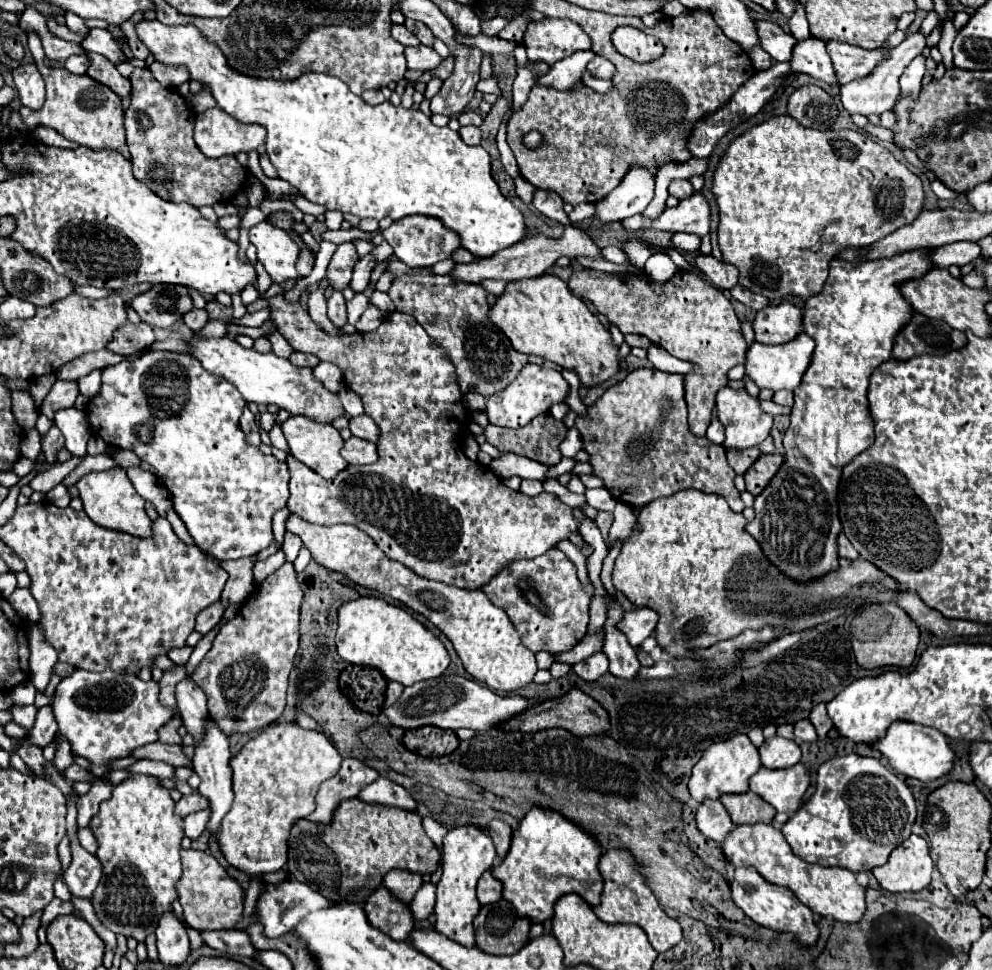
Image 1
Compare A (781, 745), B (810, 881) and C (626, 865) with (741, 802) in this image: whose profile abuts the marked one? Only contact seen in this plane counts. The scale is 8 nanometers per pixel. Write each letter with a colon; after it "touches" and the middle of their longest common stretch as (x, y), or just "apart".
A: apart
B: touches (752, 824)
C: apart

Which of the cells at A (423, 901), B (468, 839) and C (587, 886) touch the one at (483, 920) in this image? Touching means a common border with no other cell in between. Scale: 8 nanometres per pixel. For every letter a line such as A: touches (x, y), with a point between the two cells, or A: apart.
A: apart
B: touches (473, 926)
C: touches (522, 917)

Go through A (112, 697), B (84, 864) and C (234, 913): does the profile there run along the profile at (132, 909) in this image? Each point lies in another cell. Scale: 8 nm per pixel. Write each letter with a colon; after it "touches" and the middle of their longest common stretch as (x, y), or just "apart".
A: touches (99, 805)
B: touches (100, 877)
C: touches (181, 873)

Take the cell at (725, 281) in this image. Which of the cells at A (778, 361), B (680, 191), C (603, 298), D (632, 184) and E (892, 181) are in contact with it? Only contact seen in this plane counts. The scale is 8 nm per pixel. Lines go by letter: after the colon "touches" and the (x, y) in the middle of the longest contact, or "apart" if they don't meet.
A: apart
B: apart
C: touches (716, 287)
D: apart
E: touches (732, 266)

